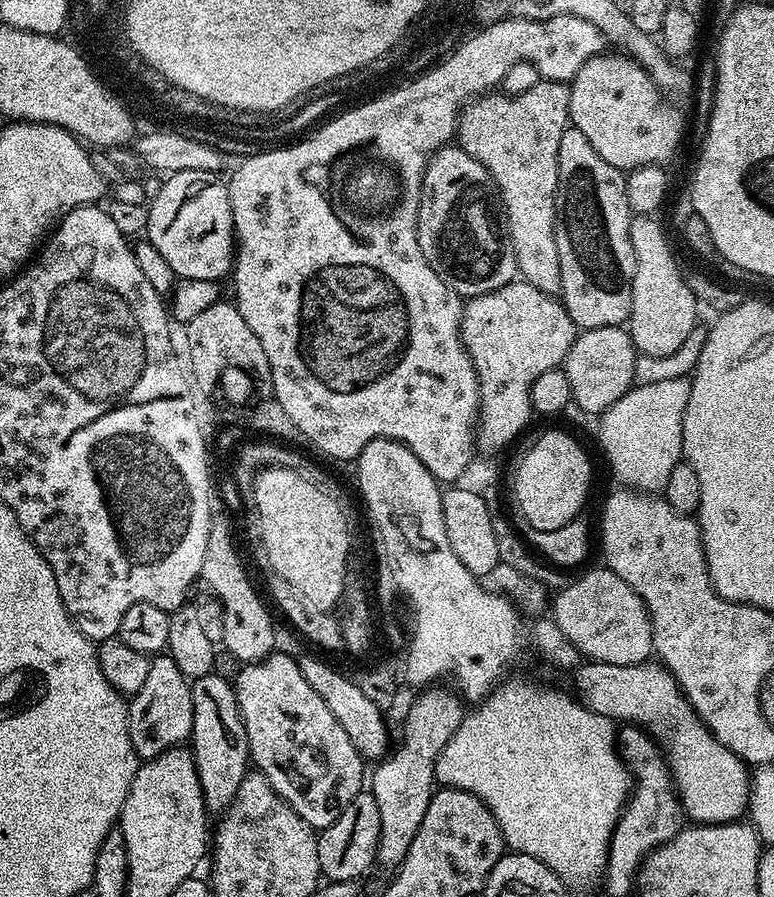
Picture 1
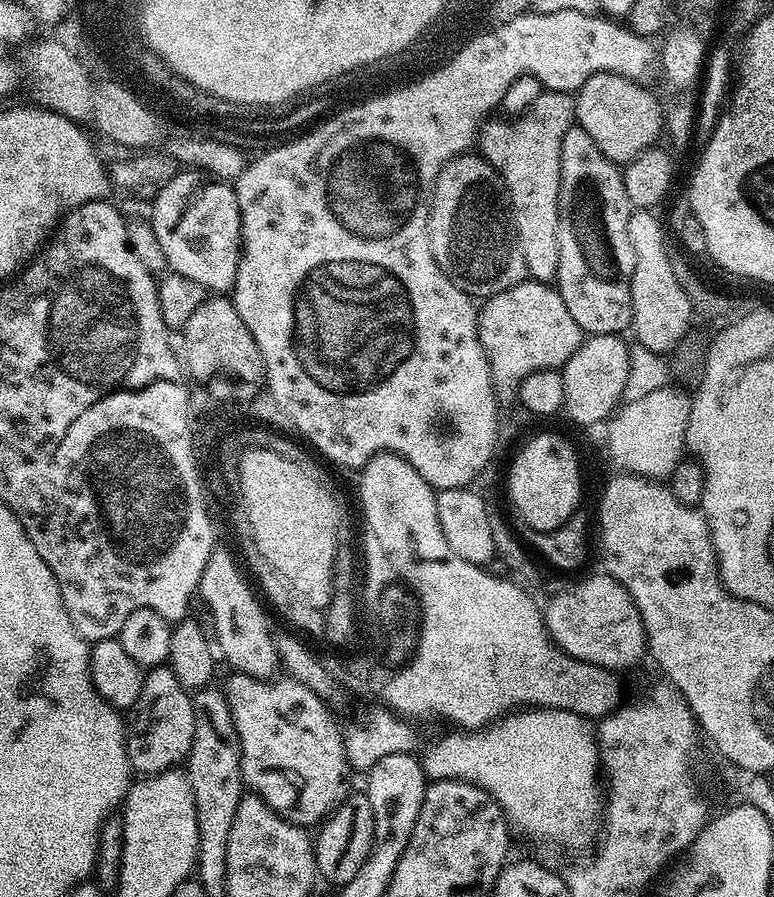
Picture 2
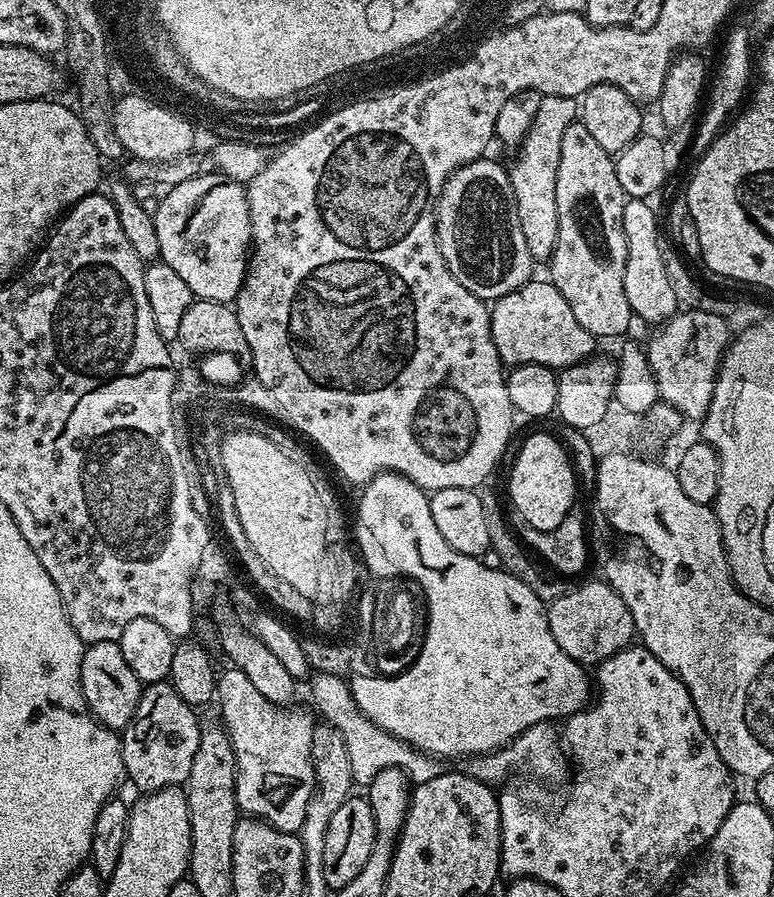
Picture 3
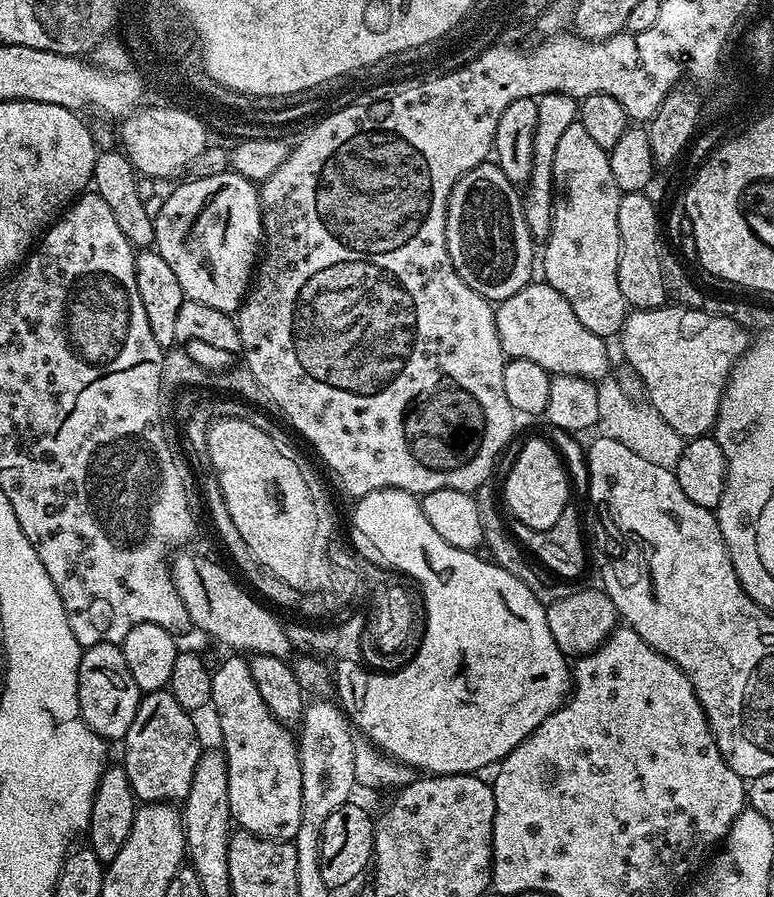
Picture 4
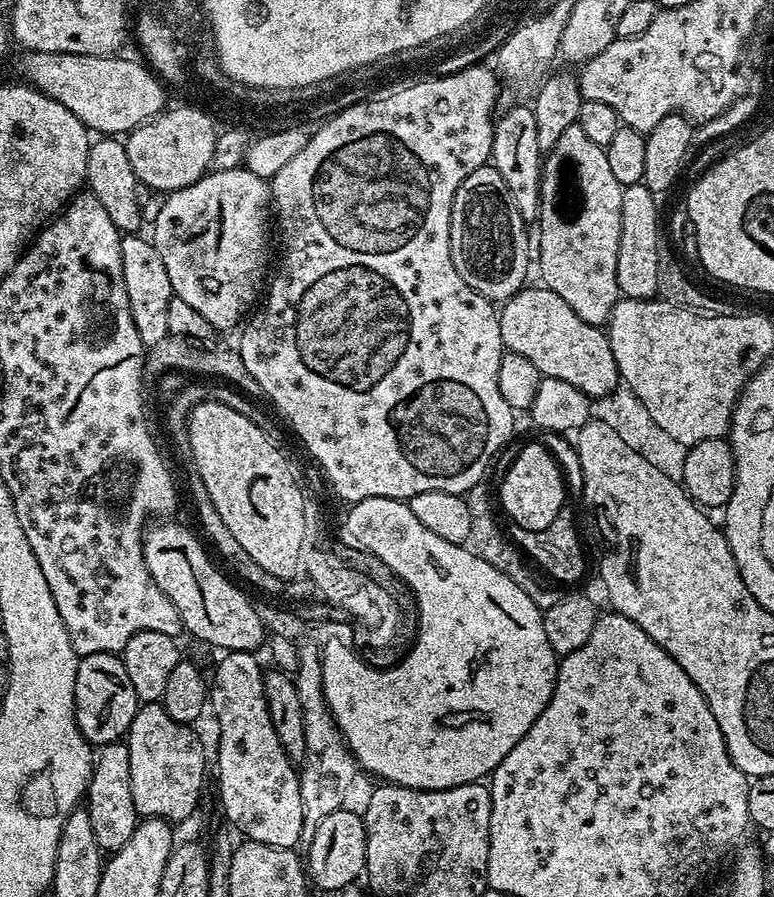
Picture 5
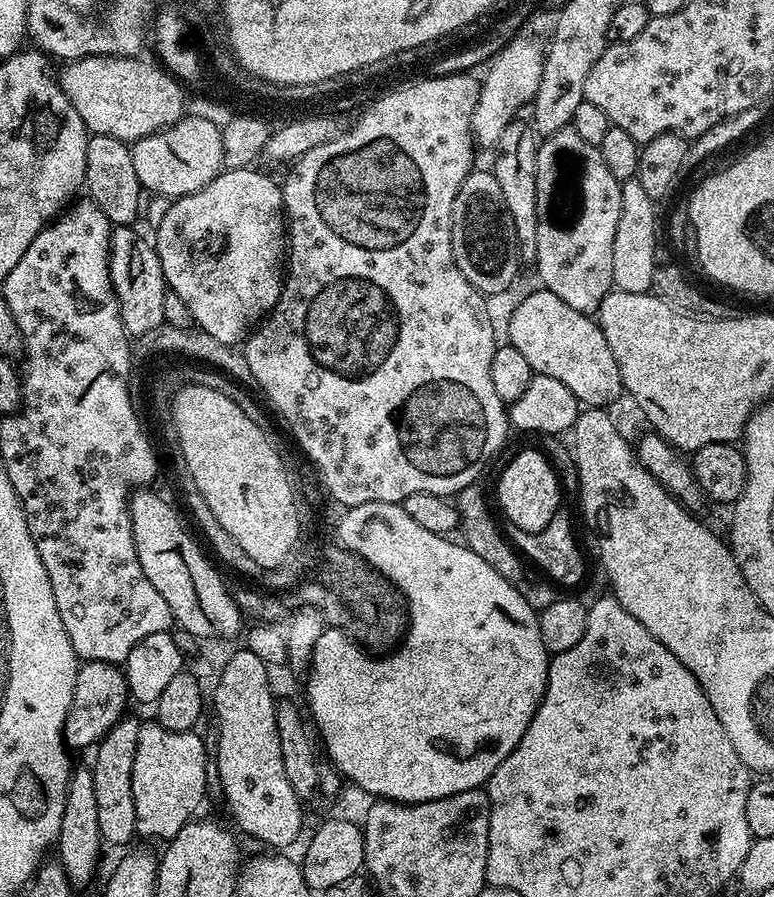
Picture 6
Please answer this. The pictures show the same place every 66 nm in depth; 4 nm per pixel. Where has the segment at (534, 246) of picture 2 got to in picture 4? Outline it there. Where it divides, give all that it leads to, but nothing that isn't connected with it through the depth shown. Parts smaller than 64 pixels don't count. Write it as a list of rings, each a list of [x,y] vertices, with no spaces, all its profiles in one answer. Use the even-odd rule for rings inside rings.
[[[548,92],[538,100],[538,126],[534,134],[534,150],[532,151],[532,170],[528,174],[528,182],[522,192],[524,217],[528,232],[534,238],[547,237],[552,229],[552,167],[554,166],[554,150],[558,150],[558,138],[562,138],[566,126],[577,123],[578,101],[575,96],[564,92]]]

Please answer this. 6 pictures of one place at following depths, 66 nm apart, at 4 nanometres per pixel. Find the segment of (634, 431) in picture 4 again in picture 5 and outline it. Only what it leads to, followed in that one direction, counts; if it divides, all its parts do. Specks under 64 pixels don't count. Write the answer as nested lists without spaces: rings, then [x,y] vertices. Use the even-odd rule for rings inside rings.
[[[617,385],[610,394],[597,397],[592,405],[593,417],[610,426],[626,446],[642,455],[642,458],[646,458],[652,466],[657,467],[671,480],[681,481],[687,445],[675,441],[666,430],[663,430],[627,385]]]

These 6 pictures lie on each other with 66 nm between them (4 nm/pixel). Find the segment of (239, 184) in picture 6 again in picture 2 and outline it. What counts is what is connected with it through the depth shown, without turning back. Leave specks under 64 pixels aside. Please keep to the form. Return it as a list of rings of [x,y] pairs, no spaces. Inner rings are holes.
[[[180,170],[172,180],[159,185],[157,196],[152,200],[151,225],[167,260],[167,267],[198,282],[209,293],[224,294],[236,281],[240,261],[240,211],[236,189],[231,183],[217,180],[203,170]]]

